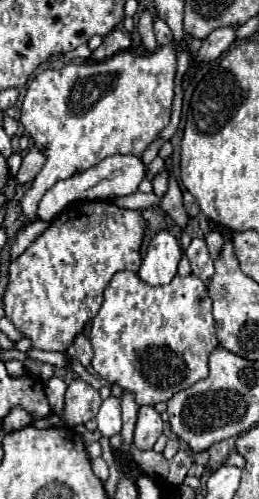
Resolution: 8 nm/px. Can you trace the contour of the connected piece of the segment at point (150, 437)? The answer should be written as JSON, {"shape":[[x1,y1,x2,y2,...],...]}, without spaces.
{"shape":[[141,406,139,416,137,416,137,424,135,424,133,442,143,450,153,448,153,444,157,442,161,432,163,432,161,414,153,406]]}

